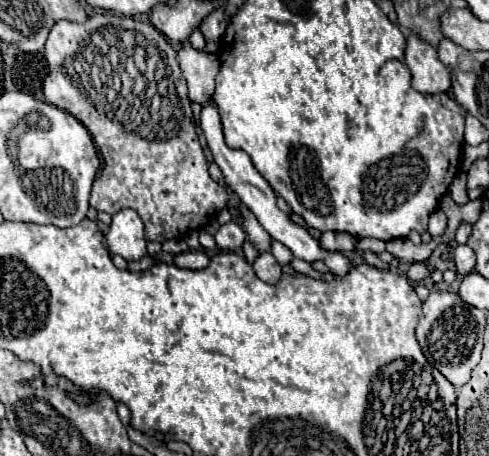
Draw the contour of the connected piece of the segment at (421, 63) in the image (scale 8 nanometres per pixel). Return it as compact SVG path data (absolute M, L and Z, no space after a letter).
M416 35L408 37L406 65L412 73L412 87L422 95L438 95L450 91L450 71L438 59L434 47Z

